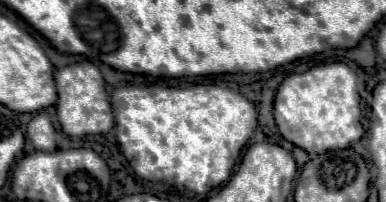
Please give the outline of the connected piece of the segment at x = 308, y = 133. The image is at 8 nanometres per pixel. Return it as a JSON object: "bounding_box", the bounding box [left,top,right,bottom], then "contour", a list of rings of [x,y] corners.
{"bounding_box":[274,61,364,153],"contour":[[[334,61],[316,65],[306,73],[286,77],[274,99],[274,119],[282,137],[308,153],[350,147],[364,135],[360,125],[360,95],[356,91],[356,73],[346,63]]]}

